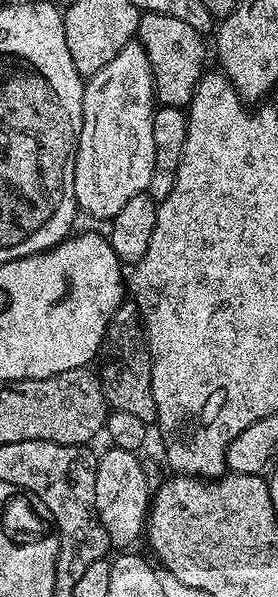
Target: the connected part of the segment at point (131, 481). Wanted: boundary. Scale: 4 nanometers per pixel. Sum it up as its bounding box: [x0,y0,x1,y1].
[97,448,149,548]

